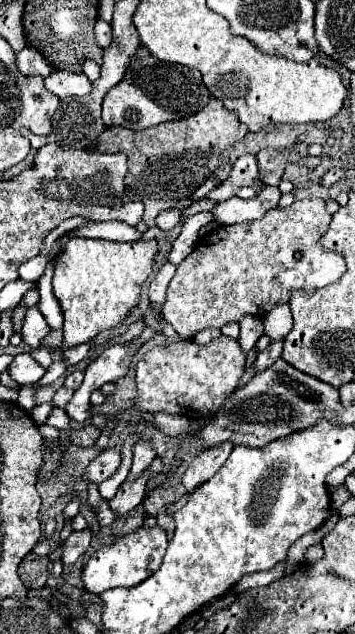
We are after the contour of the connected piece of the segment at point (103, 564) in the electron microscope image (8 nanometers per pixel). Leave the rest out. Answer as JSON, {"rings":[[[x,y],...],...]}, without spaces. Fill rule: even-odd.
{"rings":[[[159,526],[153,528],[137,528],[135,532],[119,538],[113,544],[103,544],[95,550],[95,554],[91,554],[91,558],[87,560],[81,578],[85,584],[85,590],[91,594],[101,594],[105,590],[111,588],[119,588],[119,586],[137,586],[143,580],[147,580],[151,574],[155,574],[163,562],[163,556],[167,552],[167,532]]]}

